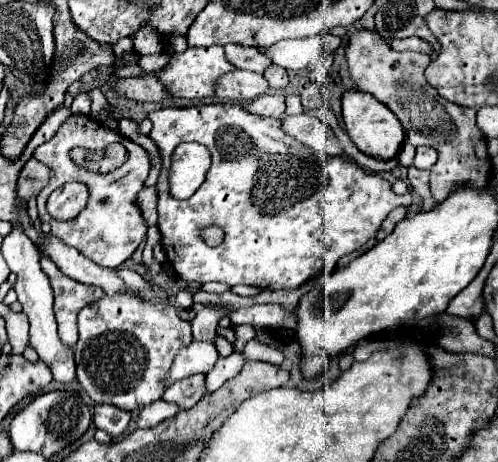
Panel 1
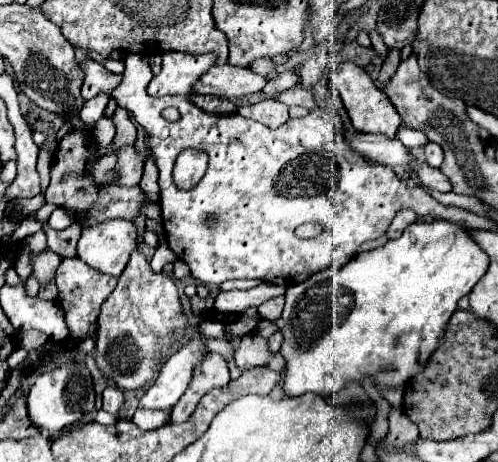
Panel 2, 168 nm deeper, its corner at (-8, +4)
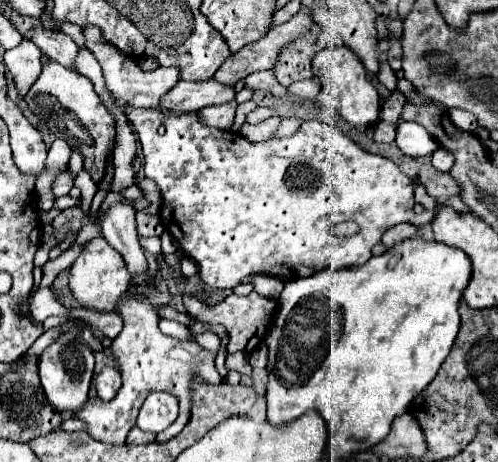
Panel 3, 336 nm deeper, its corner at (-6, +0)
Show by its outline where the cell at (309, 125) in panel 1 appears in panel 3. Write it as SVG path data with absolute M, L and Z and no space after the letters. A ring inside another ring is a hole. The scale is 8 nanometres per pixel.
M430 163L420 165L420 169L418 169L418 179L420 179L420 183L426 187L428 195L436 197L438 203L444 203L448 197L460 193L458 183L456 183L448 173L442 173L442 171L434 169Z

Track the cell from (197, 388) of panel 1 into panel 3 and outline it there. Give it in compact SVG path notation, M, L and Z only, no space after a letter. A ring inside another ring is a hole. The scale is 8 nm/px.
M138 295L124 297L120 305L120 315L124 319L124 329L114 339L112 351L120 366L122 387L112 401L88 401L86 407L82 407L82 411L74 413L74 417L88 423L88 433L94 435L94 439L122 445L126 443L126 435L130 433L130 429L136 425L136 415L138 407L142 405L142 399L146 399L146 395L154 391L170 391L180 401L180 413L178 419L156 437L158 441L168 441L174 435L178 435L190 419L194 381L198 379L204 383L222 383L222 377L214 367L214 353L206 351L194 341L184 343L162 335L156 325L156 313L152 311L152 305L146 299L138 299Z

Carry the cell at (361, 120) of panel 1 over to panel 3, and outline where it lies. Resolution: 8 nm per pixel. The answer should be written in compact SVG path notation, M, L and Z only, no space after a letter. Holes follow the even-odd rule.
M326 47L322 49L314 61L312 69L316 79L322 83L322 91L318 95L318 101L328 107L338 111L350 125L354 127L370 127L374 121L380 119L380 95L366 77L366 69L362 61L348 49L348 47Z

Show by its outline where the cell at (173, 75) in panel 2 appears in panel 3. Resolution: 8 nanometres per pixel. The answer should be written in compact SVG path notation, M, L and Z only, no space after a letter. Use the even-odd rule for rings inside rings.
M96 27L86 29L84 37L86 37L86 47L98 59L98 63L102 67L102 73L104 73L106 87L116 97L116 105L120 109L124 105L132 105L132 107L156 107L160 103L160 99L180 81L178 67L158 67L154 71L142 71L134 59L130 59L128 55L122 55L120 51L116 51L116 47L110 47L110 43L102 41L100 31Z

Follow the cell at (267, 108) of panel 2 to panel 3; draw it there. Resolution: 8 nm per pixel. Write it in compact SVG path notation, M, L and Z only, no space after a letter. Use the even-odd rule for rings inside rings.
M268 117L268 119L264 119L258 125L244 123L242 129L240 129L240 133L244 133L252 141L266 141L266 139L272 139L274 137L278 125L280 125L280 117Z

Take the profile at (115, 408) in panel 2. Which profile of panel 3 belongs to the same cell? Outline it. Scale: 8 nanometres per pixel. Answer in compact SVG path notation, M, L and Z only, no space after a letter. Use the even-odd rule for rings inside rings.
M104 367L102 373L100 373L98 379L96 379L98 399L102 399L102 401L114 399L114 395L116 395L118 389L120 389L120 385L122 385L120 373L118 373L114 367Z

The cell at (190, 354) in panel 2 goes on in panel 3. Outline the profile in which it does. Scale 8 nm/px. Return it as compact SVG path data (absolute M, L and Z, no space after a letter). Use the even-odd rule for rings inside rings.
M154 391L146 397L138 413L138 427L144 431L160 433L176 419L176 415L178 415L178 399L168 391Z

